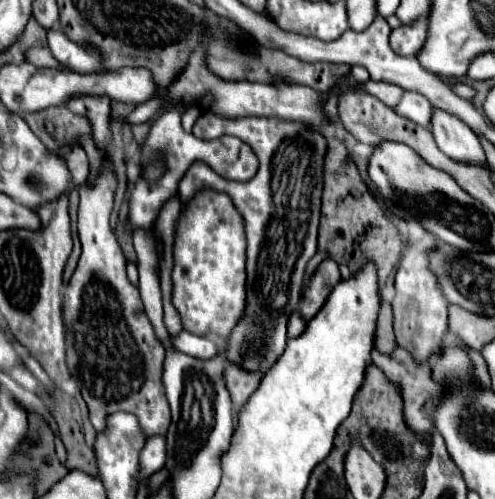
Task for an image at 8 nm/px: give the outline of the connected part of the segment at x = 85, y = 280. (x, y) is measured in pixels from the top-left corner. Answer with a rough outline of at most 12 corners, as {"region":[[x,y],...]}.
{"region":[[72,98],[104,150],[80,186],[82,254],[64,290],[72,378],[108,414],[166,434],[164,346],[110,226],[110,100]]}

